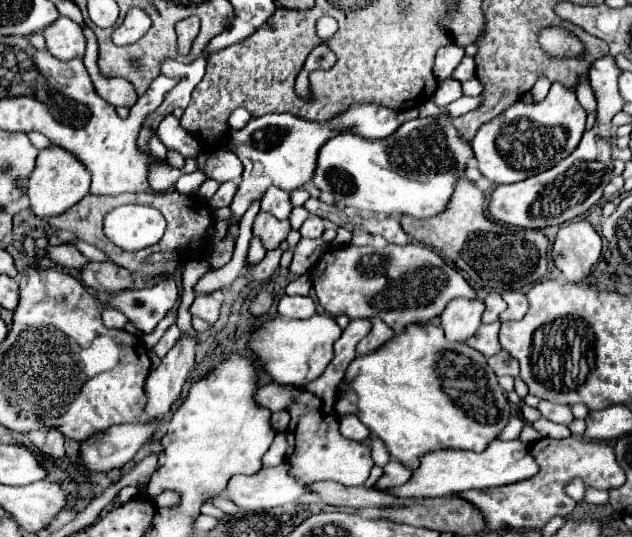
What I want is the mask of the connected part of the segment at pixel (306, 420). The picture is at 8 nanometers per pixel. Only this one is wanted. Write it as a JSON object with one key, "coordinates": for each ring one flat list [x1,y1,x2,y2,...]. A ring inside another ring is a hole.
{"coordinates":[[367,318,351,320,349,326,343,330,341,338,335,342,335,358,327,366,325,374,319,376,315,382,305,384,303,390,299,386,295,388,295,402,289,406,291,414,287,430,289,450,285,460,291,464,293,476,297,476,303,484,331,480,343,486,361,486,369,478,369,470,373,468,369,446,363,446,359,442,341,436,337,414,333,408,337,384,343,380,349,362,355,358,355,348,361,342,361,338,365,338,365,334,369,334,369,320]]}

